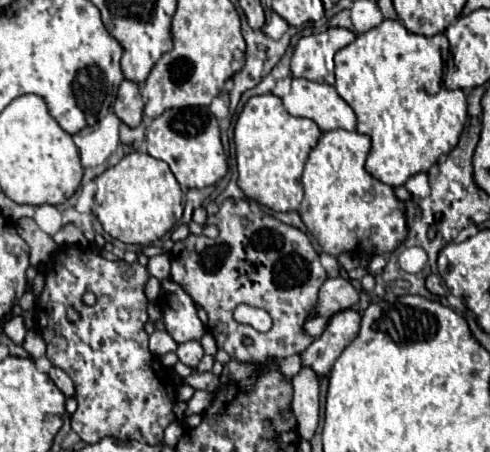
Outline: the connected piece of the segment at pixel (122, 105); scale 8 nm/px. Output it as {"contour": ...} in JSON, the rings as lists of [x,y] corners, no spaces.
{"contour":[[[124,80],[118,88],[118,96],[116,96],[116,102],[114,102],[116,116],[126,126],[136,128],[142,122],[142,110],[144,110],[144,100],[140,96],[138,84]]]}

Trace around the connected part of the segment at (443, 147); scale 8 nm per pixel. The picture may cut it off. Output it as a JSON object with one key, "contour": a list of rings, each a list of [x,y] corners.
{"contour":[[[382,20],[380,26],[370,28],[364,34],[358,34],[356,40],[334,56],[336,66],[336,90],[350,104],[358,116],[356,130],[372,138],[372,148],[366,160],[366,170],[388,186],[402,186],[410,176],[418,172],[428,172],[432,164],[442,154],[448,154],[460,138],[460,132],[466,124],[466,96],[464,92],[448,90],[442,84],[444,60],[442,48],[446,48],[446,36],[422,36],[412,34],[398,20]]]}

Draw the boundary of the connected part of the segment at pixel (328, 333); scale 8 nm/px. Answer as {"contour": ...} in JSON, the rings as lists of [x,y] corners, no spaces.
{"contour":[[[352,308],[336,312],[322,336],[316,338],[304,352],[300,352],[302,366],[310,368],[318,374],[318,378],[328,378],[336,358],[342,350],[358,336],[360,330],[360,314]]]}

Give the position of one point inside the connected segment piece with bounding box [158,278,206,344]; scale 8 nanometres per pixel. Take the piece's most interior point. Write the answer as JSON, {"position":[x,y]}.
{"position":[182,323]}

